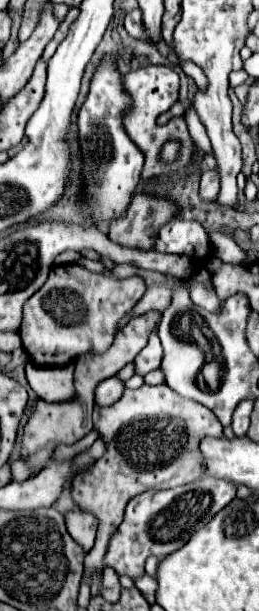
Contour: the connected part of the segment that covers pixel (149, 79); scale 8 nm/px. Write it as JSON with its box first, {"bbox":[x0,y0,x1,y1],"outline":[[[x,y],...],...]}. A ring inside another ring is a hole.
{"bbox":[123,65,193,181],"outline":[[[147,65],[147,67],[141,67],[137,71],[131,71],[123,77],[123,87],[127,91],[127,95],[131,97],[131,107],[129,111],[125,111],[123,115],[123,127],[129,135],[129,139],[141,149],[141,153],[145,155],[145,165],[143,165],[143,171],[141,171],[141,179],[149,181],[153,177],[159,177],[159,175],[173,175],[177,171],[183,171],[185,167],[191,165],[191,159],[193,159],[193,141],[191,141],[191,135],[187,131],[187,123],[183,117],[173,117],[167,125],[159,127],[155,123],[155,119],[169,111],[171,105],[179,99],[179,75],[171,69],[171,67],[165,67],[165,65]],[[165,139],[179,139],[183,149],[181,149],[181,157],[175,161],[175,163],[169,163],[169,165],[163,165],[159,161],[159,151],[161,151],[161,145],[165,143]]]}

